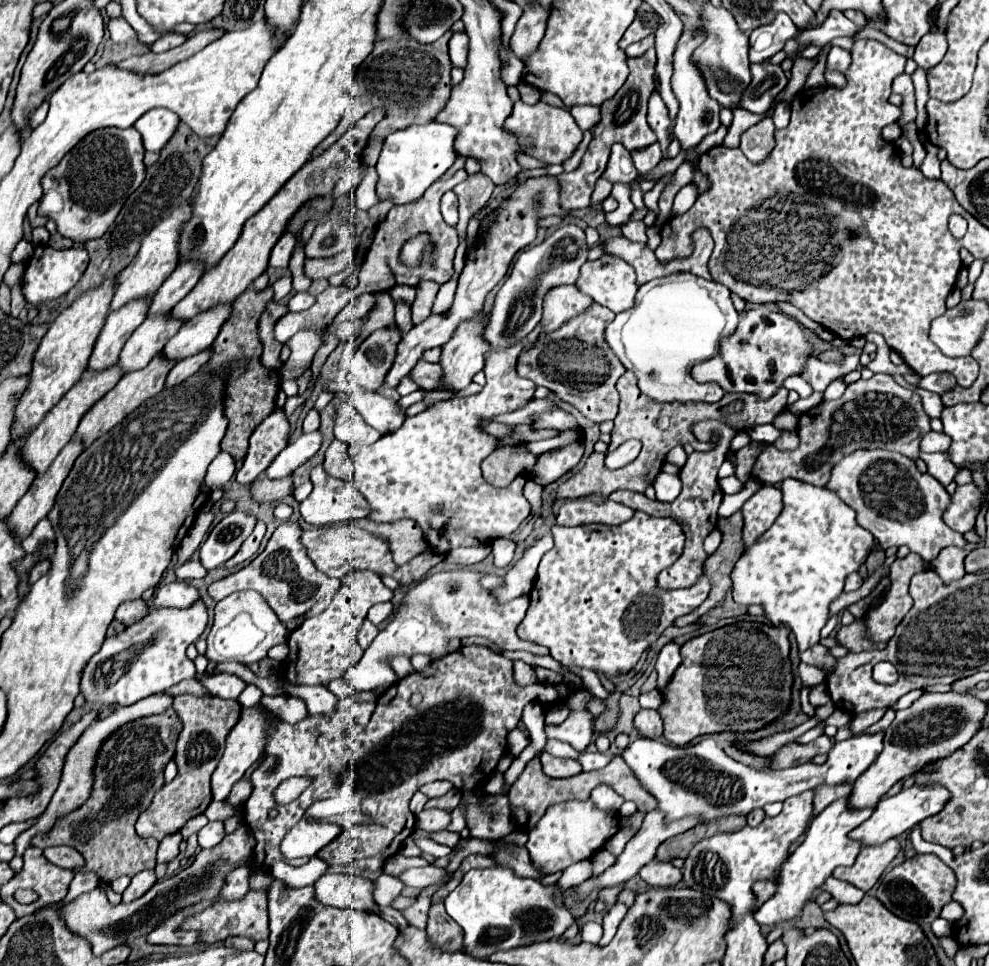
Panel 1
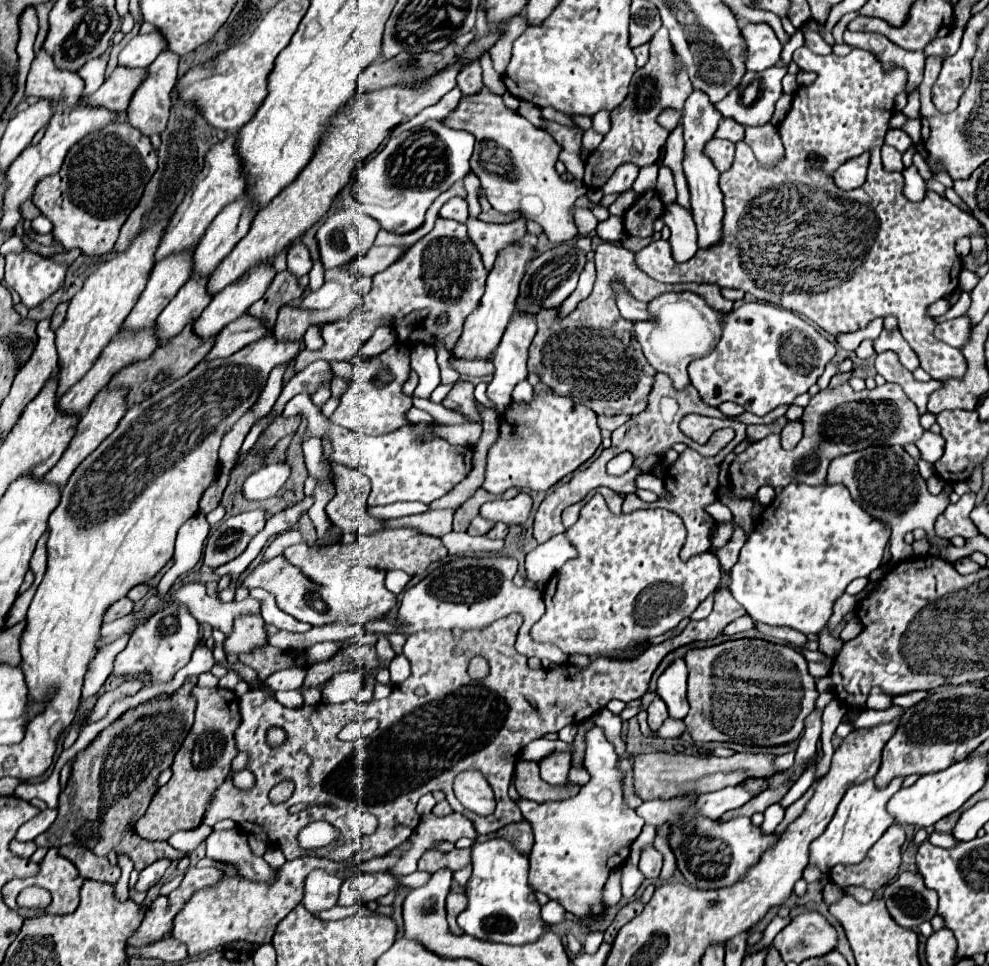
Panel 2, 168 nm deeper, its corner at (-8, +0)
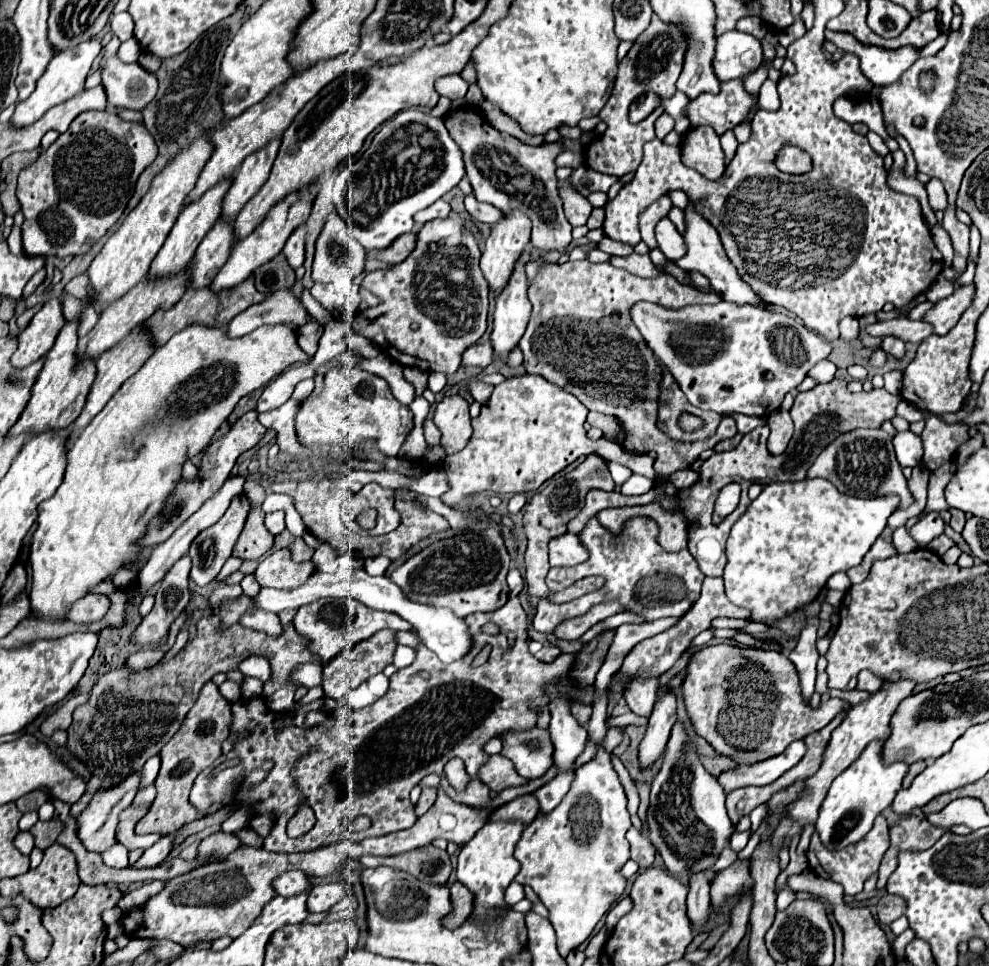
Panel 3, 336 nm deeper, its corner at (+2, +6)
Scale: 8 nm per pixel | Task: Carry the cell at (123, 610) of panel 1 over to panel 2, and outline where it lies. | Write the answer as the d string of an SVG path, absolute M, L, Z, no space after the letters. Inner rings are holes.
M121 598L117 600L115 604L111 604L103 616L103 622L111 622L111 620L117 620L117 618L123 618L127 614L133 612L133 602L129 598Z

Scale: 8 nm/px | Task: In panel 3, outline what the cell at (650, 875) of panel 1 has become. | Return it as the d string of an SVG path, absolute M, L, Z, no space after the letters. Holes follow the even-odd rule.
M631 828L627 832L627 840L631 844L631 860L635 860L641 870L647 870L655 860L655 854L657 854L655 846L637 828Z

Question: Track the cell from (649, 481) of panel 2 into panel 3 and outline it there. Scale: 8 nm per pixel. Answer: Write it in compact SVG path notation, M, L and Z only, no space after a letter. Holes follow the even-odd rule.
M609 462L609 472L611 472L611 476L613 476L613 480L615 480L617 486L621 486L623 482L627 482L629 476L633 474L627 466L621 466L621 464L615 464L615 462Z

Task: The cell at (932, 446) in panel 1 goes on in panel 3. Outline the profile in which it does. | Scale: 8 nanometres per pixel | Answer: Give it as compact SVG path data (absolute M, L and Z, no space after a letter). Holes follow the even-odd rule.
M911 430L897 432L897 436L893 438L893 446L895 446L897 460L903 468L921 464L921 458L923 458L923 440L921 440L921 436L913 434Z

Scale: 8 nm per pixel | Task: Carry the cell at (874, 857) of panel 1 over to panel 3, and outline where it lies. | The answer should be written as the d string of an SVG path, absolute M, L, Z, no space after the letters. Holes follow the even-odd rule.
M877 816L875 826L871 832L859 840L857 844L851 844L843 850L827 850L815 836L811 838L811 848L809 848L809 868L823 878L829 878L833 882L839 882L845 888L845 894L859 894L863 890L863 884L869 876L879 872L879 864L883 860L883 854L889 850L889 824L883 816Z

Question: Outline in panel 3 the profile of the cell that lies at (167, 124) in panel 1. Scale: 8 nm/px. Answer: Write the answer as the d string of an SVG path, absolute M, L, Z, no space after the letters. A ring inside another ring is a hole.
M113 36L105 46L103 66L103 86L107 90L109 106L117 110L143 110L151 104L157 94L157 78L153 72L145 70L141 64L125 64L117 60L115 52L119 48L119 38Z

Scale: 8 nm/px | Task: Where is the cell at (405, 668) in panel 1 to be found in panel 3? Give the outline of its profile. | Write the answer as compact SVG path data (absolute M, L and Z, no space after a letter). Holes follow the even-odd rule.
M245 614L245 616L241 618L241 624L243 624L245 628L261 630L261 632L271 634L271 636L277 636L277 634L281 634L281 630L283 630L277 614Z

